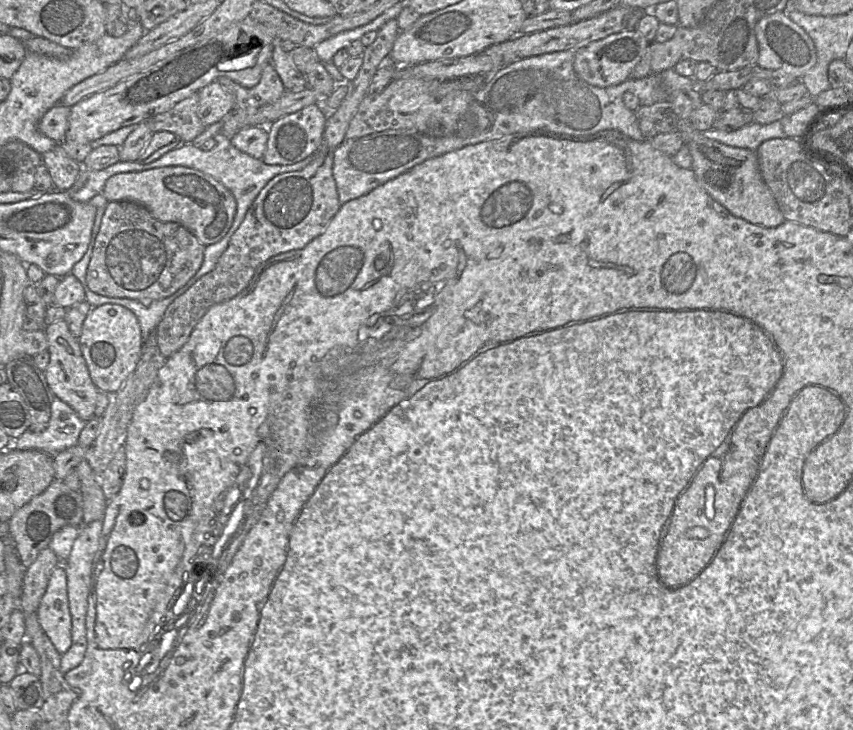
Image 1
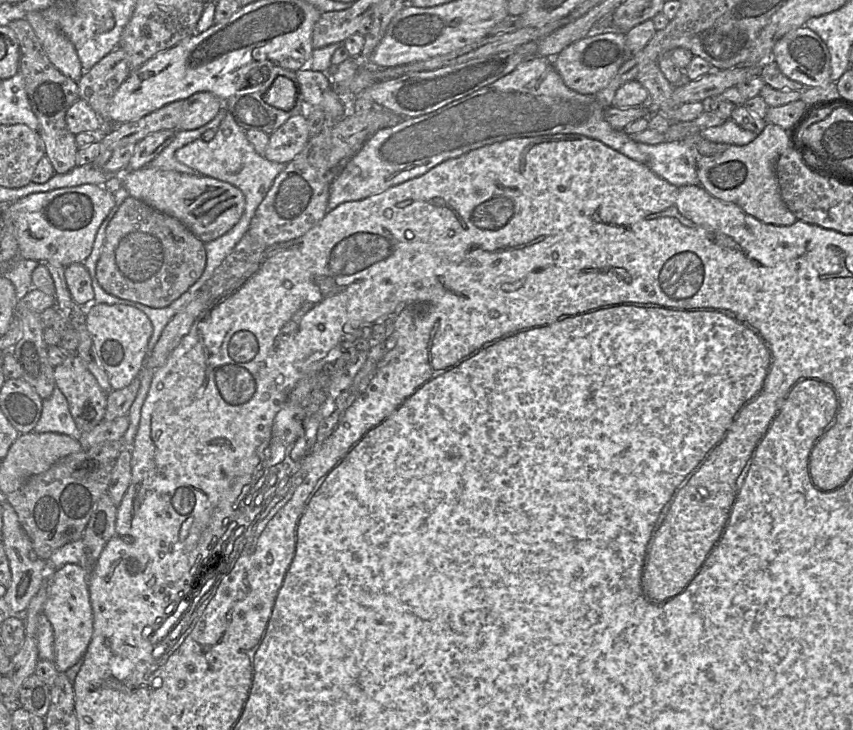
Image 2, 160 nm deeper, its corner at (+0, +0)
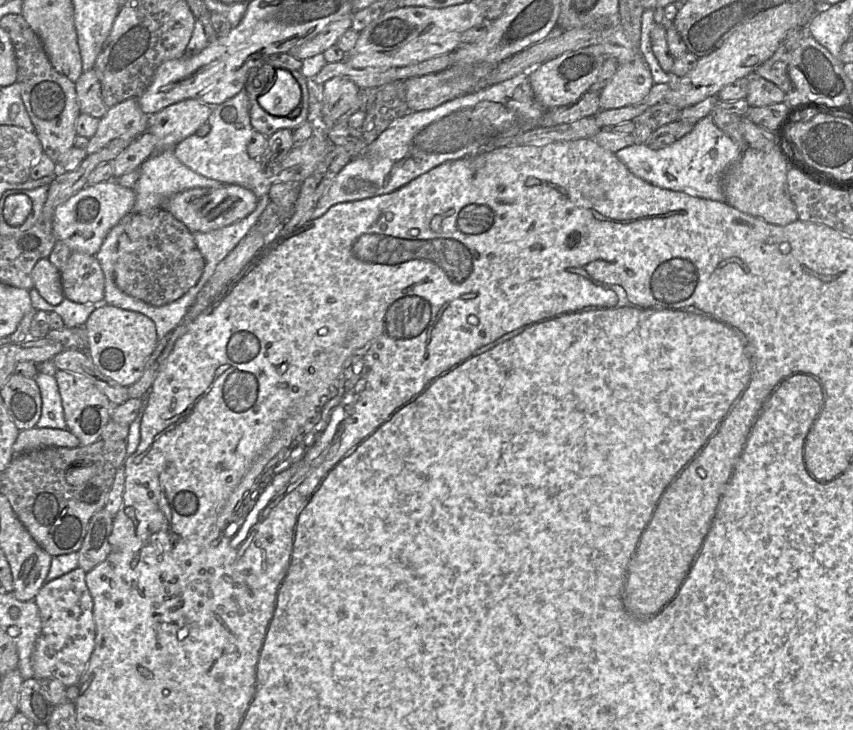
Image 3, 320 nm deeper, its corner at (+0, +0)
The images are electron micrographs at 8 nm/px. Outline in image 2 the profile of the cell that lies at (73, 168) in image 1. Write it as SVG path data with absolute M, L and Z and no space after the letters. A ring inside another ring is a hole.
M26 18L14 20L8 24L8 27L14 32L19 43L19 73L24 79L31 109L39 122L38 133L45 145L45 155L51 162L55 173L68 173L76 167L76 155L79 148L75 141L75 135L67 127L65 116L69 107L80 98L78 82L62 74L51 63Z

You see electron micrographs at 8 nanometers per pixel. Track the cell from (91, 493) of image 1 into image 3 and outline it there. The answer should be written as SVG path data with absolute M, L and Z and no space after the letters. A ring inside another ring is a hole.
M104 508L91 517L82 546L78 551L79 567L85 572L91 571L109 555L112 527L113 516Z

